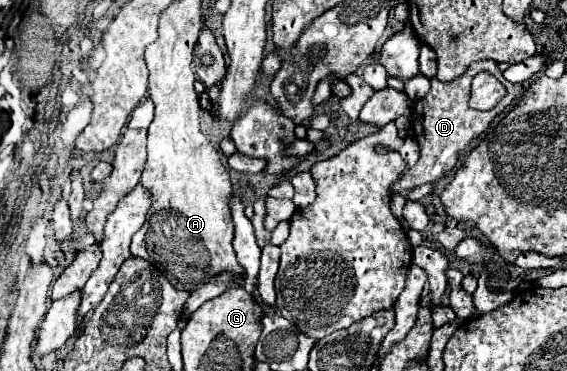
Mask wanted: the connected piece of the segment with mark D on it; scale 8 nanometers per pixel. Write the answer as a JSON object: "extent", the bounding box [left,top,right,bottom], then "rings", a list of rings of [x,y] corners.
{"extent":[391,59,523,193],"rings":[[[487,59],[487,61],[479,61],[479,63],[473,63],[471,69],[467,69],[467,75],[461,75],[459,79],[451,81],[451,83],[443,83],[439,79],[431,79],[431,89],[425,97],[417,99],[415,105],[413,105],[413,113],[411,113],[411,125],[413,125],[413,131],[415,131],[415,139],[419,143],[419,149],[421,149],[421,157],[417,161],[415,167],[409,167],[405,171],[405,175],[395,183],[391,185],[391,193],[407,193],[415,187],[423,185],[423,183],[435,183],[437,179],[443,177],[443,173],[449,173],[457,159],[459,159],[459,153],[469,147],[473,143],[475,137],[479,137],[483,131],[489,129],[491,121],[503,113],[507,107],[513,105],[513,101],[523,95],[523,83],[511,83],[511,81],[505,81],[503,85],[507,87],[507,97],[491,111],[483,113],[483,111],[475,111],[475,109],[469,109],[469,95],[471,95],[471,79],[479,73],[479,71],[491,71],[493,75],[499,75],[503,73],[499,69],[499,63]]]}

